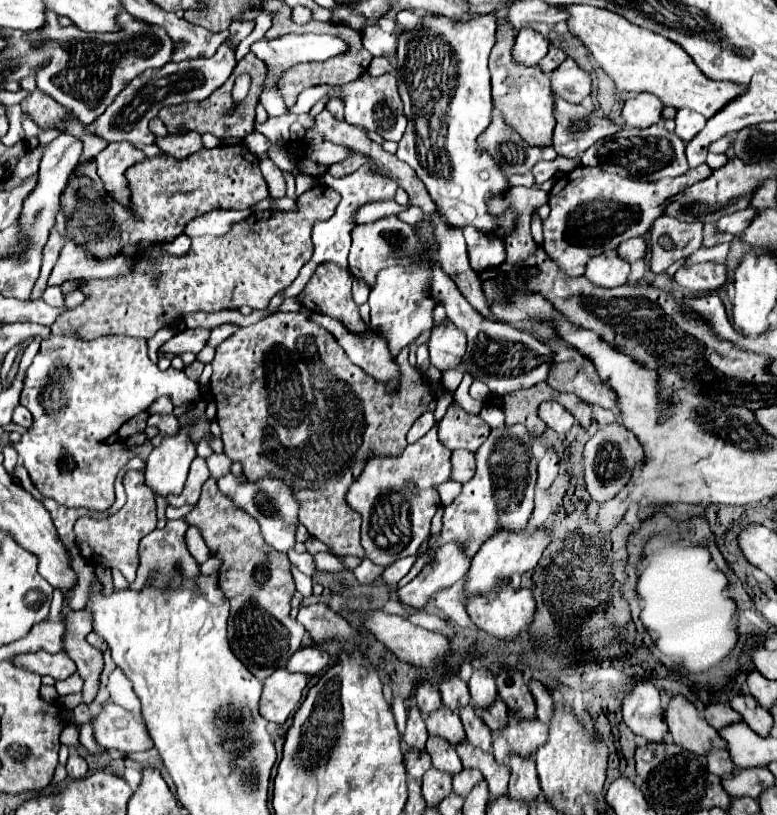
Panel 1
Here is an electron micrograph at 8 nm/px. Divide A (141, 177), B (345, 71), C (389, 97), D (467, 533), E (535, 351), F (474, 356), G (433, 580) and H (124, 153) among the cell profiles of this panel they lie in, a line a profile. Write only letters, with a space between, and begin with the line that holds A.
A
B
C
D
E F
G
H

